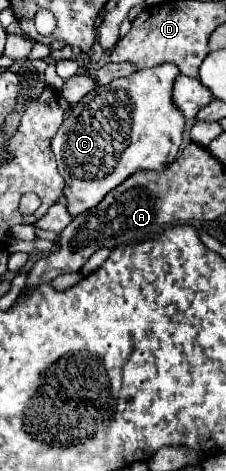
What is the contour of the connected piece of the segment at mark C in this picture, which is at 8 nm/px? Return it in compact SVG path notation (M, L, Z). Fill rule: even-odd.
M160 64L94 88L66 116L52 140L58 172L66 180L64 198L74 217L94 208L136 170L168 168L180 148L186 120L172 100L178 66Z

